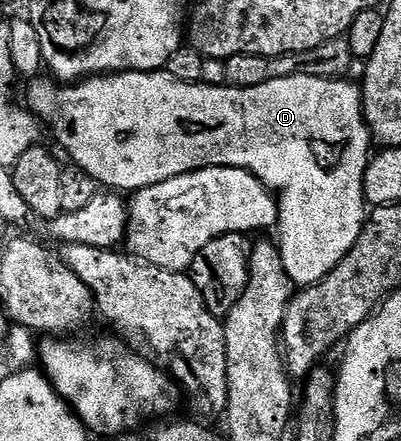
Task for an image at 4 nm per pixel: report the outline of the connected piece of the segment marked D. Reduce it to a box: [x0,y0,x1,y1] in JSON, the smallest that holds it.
[27,70,374,288]

